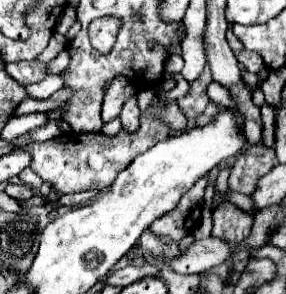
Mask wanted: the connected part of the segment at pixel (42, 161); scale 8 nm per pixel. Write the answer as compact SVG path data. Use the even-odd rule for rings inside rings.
M150 115L140 117L142 125L136 133L118 133L116 137L104 137L102 133L80 133L78 137L72 133L70 137L56 137L44 143L32 143L26 145L26 151L32 153L30 168L42 181L48 181L54 185L60 193L80 193L90 189L106 189L114 183L116 175L132 163L132 159L150 147L154 147L158 141L168 139L168 127ZM160 131L160 133L156 133Z

